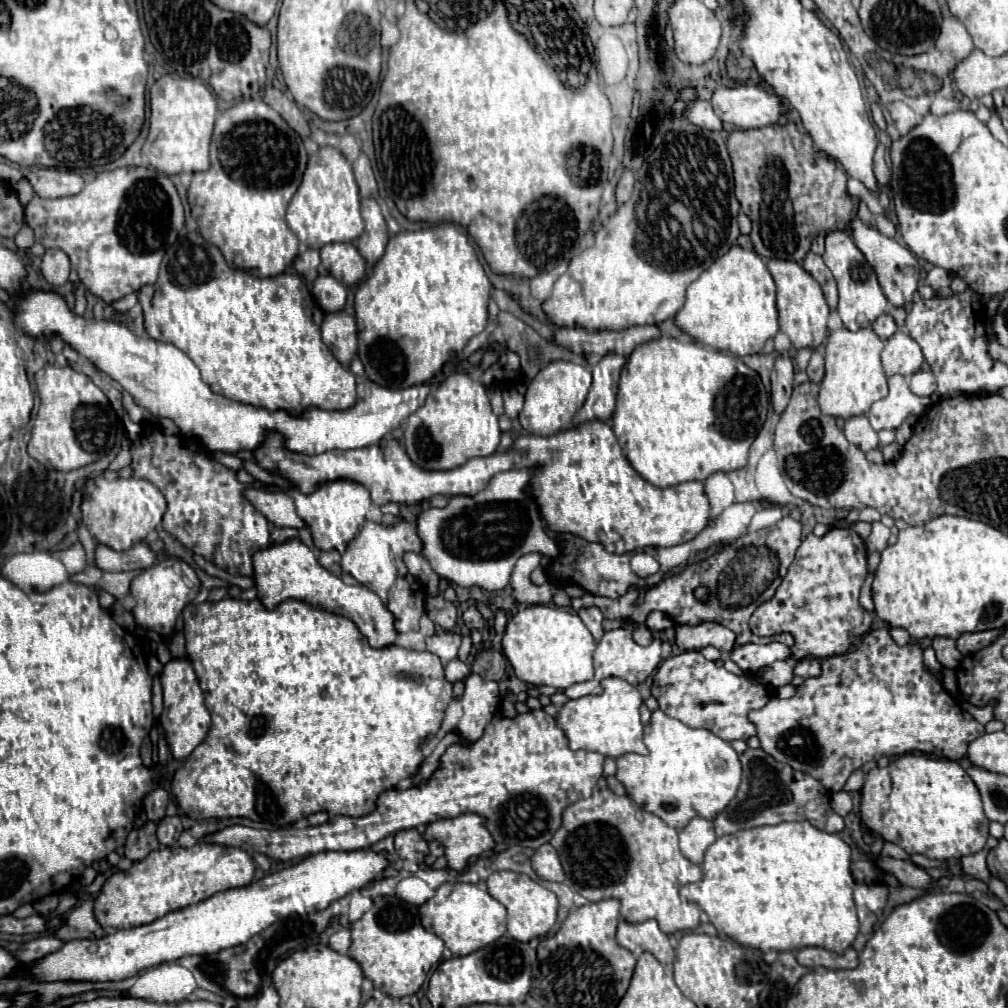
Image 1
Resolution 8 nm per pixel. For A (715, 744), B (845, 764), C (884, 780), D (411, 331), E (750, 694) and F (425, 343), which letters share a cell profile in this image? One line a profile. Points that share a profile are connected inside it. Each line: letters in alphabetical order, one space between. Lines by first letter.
A
B
C
D F
E

